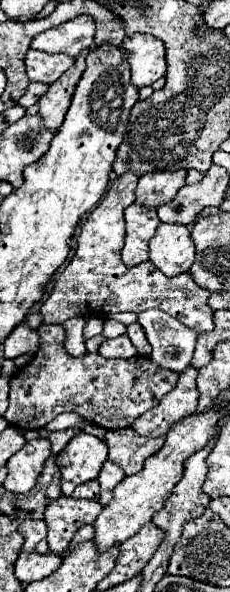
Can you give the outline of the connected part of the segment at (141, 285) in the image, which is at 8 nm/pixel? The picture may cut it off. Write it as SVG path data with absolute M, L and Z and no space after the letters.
M123 174L117 178L117 184L113 184L111 190L103 196L99 206L91 210L89 218L81 226L81 234L77 236L77 252L73 260L57 276L49 298L39 308L43 324L63 324L73 316L107 318L115 312L139 314L149 308L159 308L175 316L197 334L213 330L213 310L207 304L211 292L207 292L207 288L201 288L189 272L167 278L151 260L135 268L127 268L123 264L119 256L125 236L123 210L133 204L135 188L137 176Z

